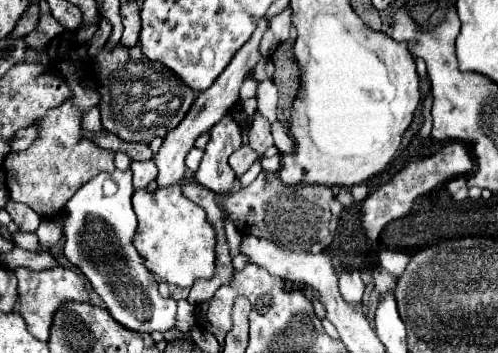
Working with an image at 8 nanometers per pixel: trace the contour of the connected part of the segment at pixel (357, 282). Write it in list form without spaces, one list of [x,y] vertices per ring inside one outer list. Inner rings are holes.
[[[343,271],[339,277],[339,289],[345,301],[361,301],[363,295],[363,281],[359,277],[359,271]]]

